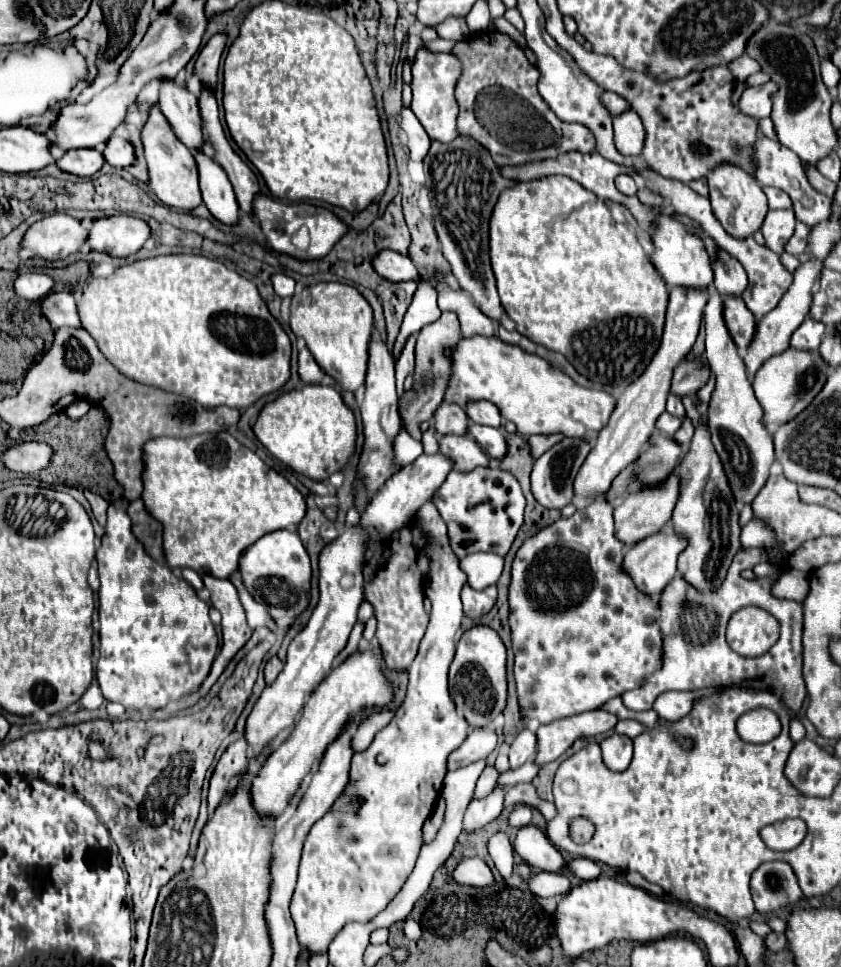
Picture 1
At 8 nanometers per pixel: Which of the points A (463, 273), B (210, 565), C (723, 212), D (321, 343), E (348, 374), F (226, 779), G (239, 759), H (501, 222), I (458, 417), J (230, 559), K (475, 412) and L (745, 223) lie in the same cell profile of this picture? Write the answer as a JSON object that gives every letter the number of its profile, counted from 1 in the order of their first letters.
{"A":1,"B":2,"C":3,"D":4,"E":4,"F":5,"G":5,"H":6,"I":7,"J":2,"K":8,"L":3}

